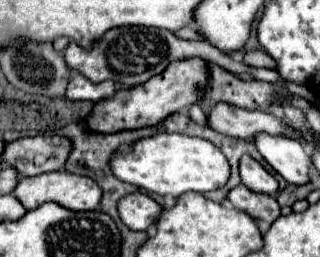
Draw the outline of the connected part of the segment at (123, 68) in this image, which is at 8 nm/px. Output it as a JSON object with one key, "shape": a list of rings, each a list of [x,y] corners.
{"shape":[[[115,27],[109,29],[101,39],[93,41],[91,49],[83,49],[81,45],[77,45],[75,41],[71,41],[65,49],[65,61],[69,67],[77,69],[81,75],[85,75],[87,79],[91,79],[93,83],[101,83],[101,81],[115,81],[121,85],[141,85],[147,79],[159,75],[161,71],[165,71],[165,67],[171,61],[177,59],[185,59],[185,57],[201,57],[209,63],[215,63],[239,77],[253,77],[257,81],[269,81],[269,83],[279,83],[281,77],[277,75],[277,71],[271,69],[257,69],[257,67],[249,67],[243,61],[235,61],[235,57],[219,51],[217,47],[213,47],[207,41],[185,41],[179,39],[175,33],[165,31],[165,29],[153,29],[153,27]]]}

